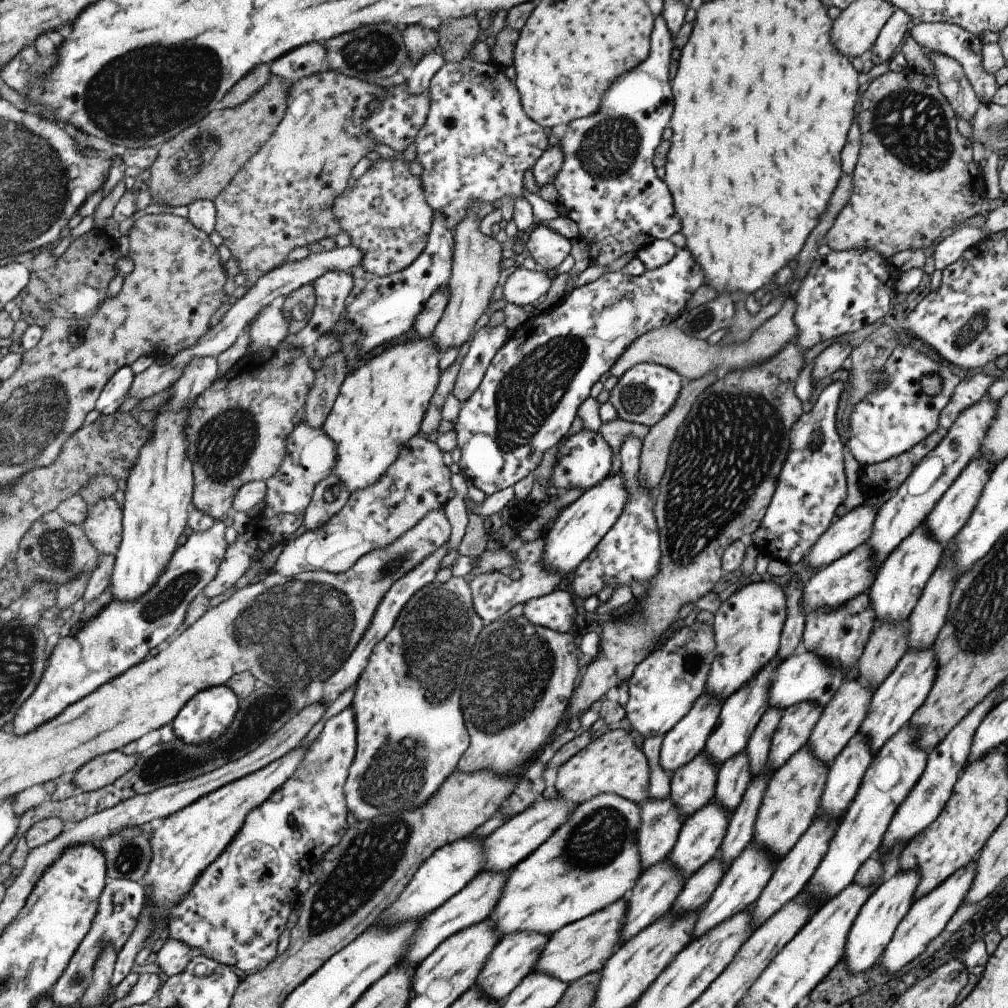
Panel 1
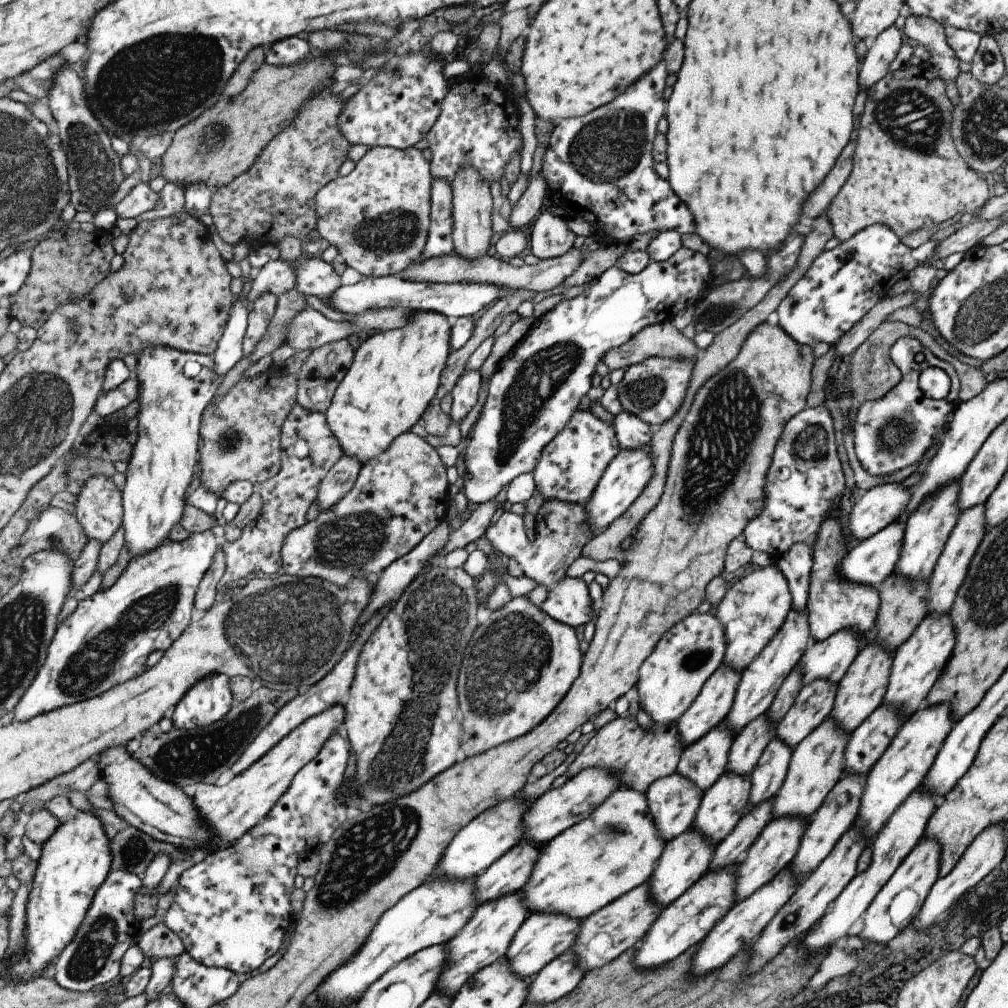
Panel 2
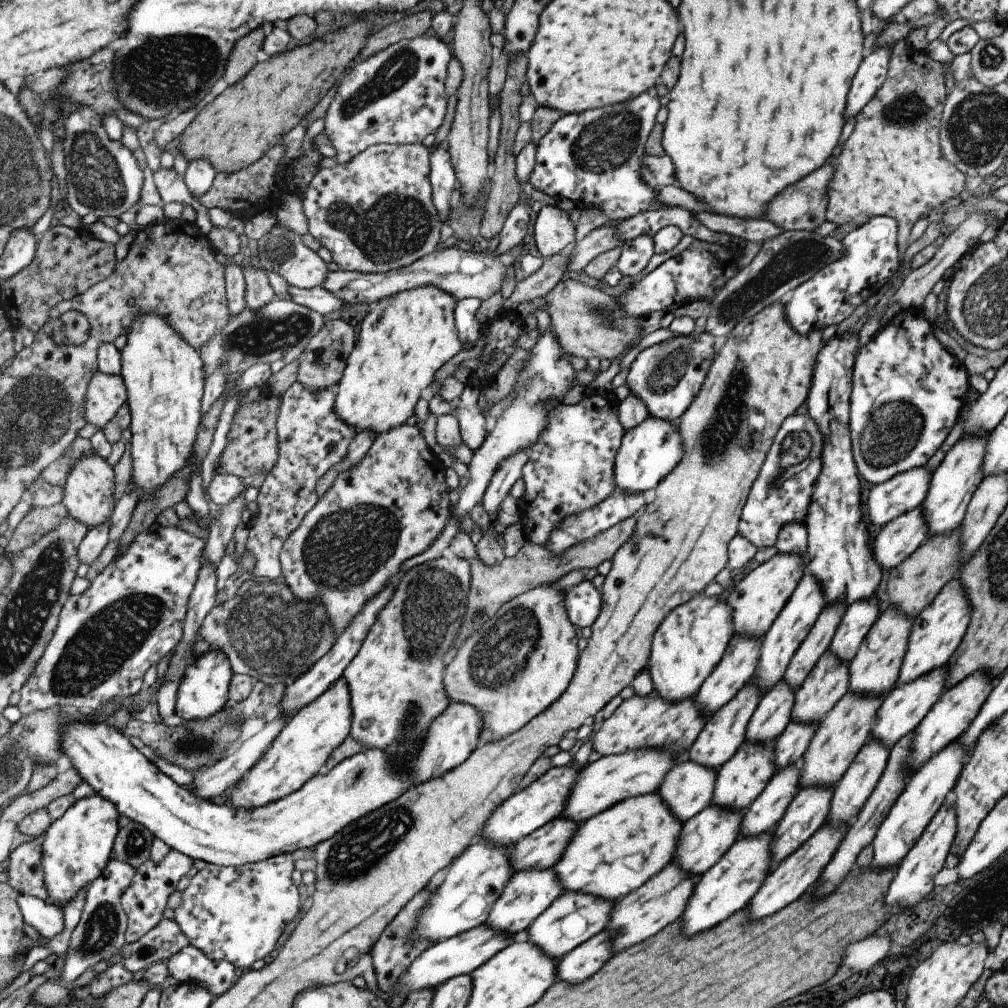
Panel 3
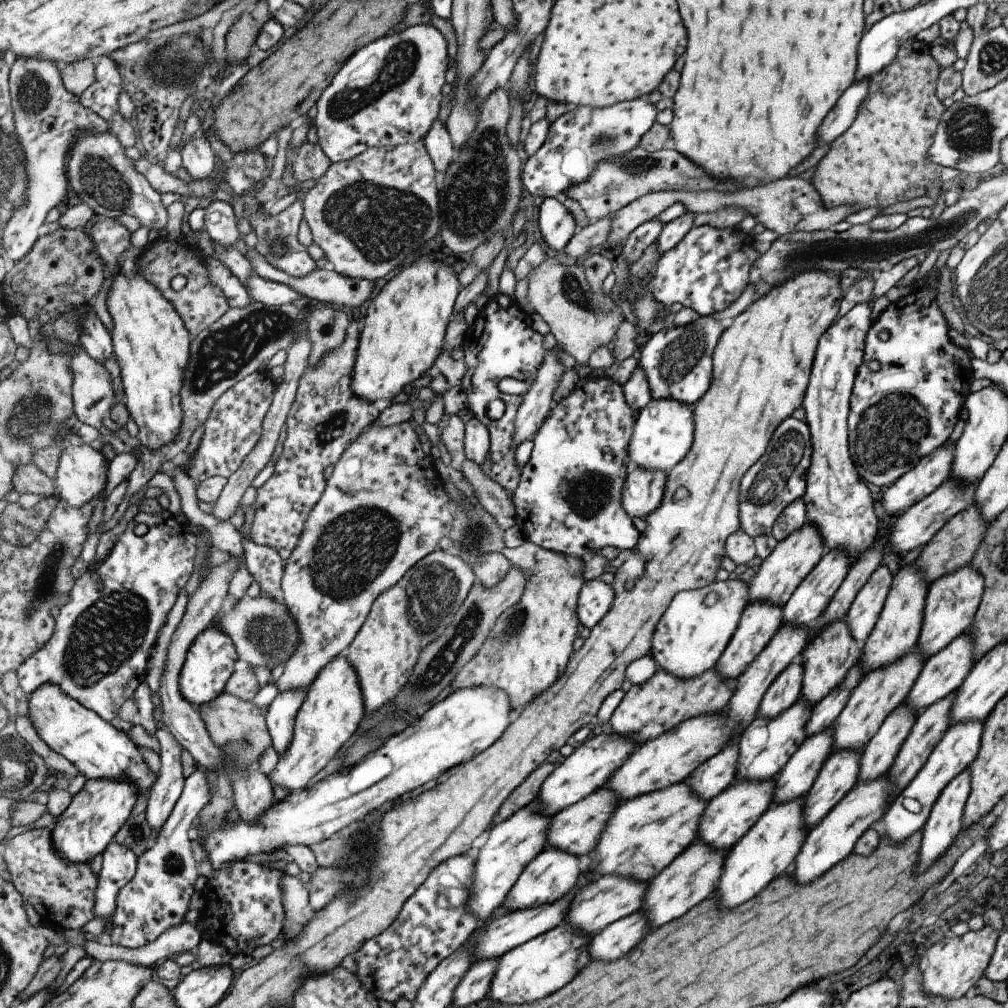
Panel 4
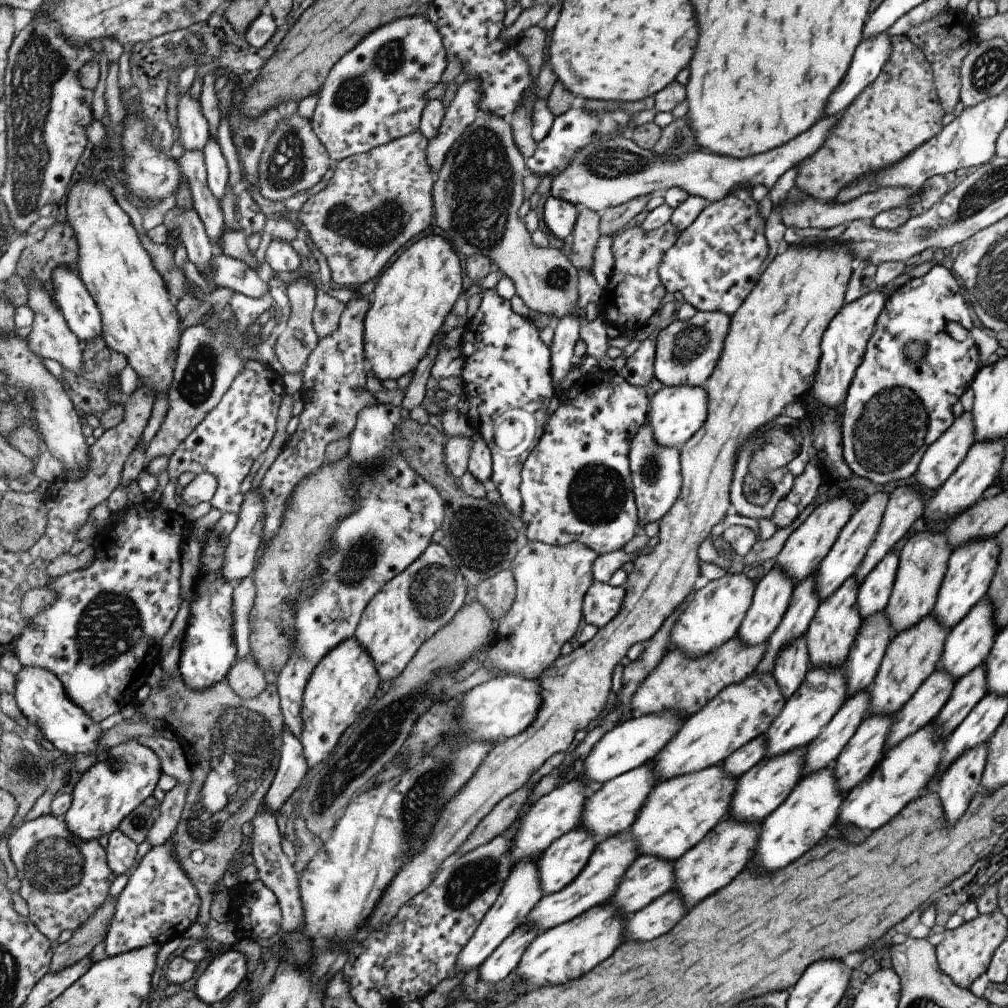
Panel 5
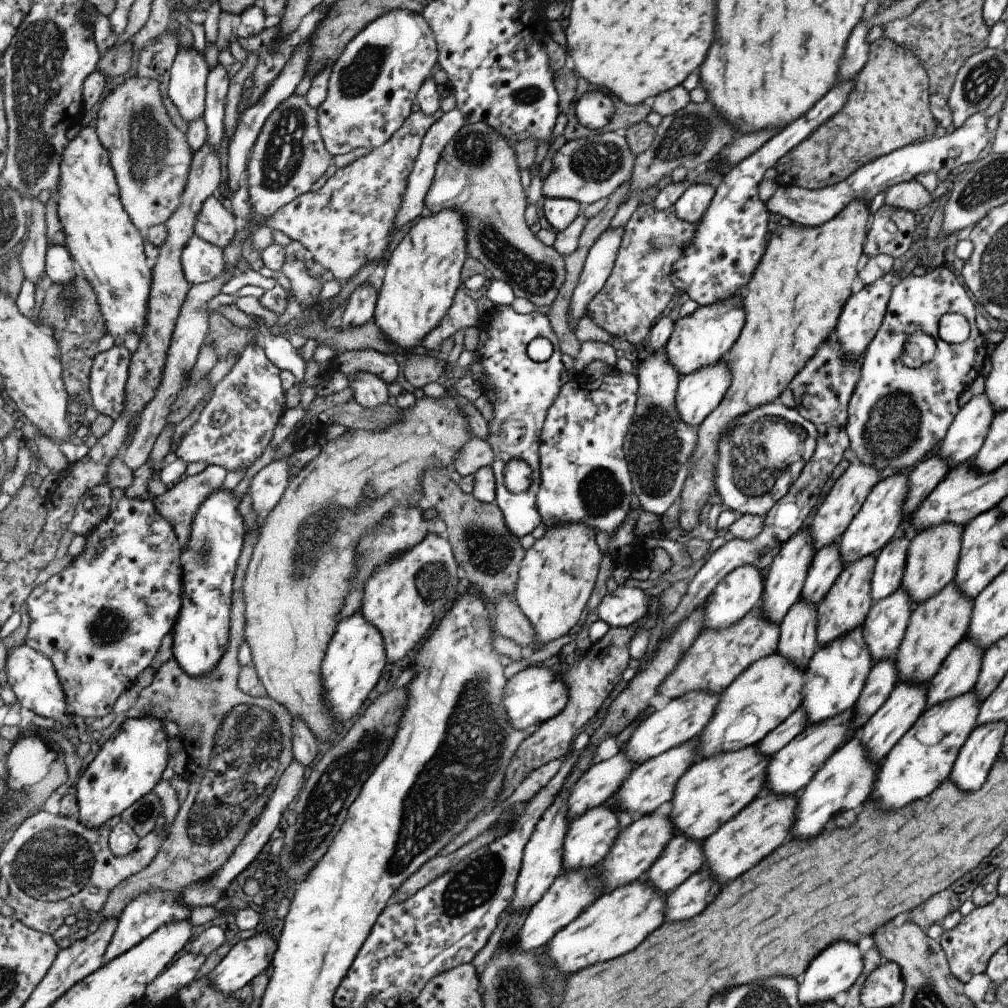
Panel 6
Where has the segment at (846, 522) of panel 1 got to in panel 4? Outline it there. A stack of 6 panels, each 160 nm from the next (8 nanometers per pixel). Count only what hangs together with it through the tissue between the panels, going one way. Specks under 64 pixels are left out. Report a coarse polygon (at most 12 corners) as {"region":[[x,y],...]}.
{"region":[[953,443],[922,456],[881,496],[896,517],[950,477]]}

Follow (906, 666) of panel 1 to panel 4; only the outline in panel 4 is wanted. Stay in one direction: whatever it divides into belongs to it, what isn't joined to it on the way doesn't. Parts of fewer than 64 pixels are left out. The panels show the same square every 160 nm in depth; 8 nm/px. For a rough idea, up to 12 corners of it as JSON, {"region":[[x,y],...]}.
{"region":[[965,565],[928,586],[922,659],[965,633],[983,594]]}

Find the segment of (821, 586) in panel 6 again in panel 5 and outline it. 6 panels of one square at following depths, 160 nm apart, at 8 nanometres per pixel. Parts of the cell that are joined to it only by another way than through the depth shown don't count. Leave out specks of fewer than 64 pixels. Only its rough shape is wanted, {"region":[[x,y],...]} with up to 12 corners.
{"region":[[814,576],[795,584],[785,614],[753,673],[770,672],[778,650],[803,637],[818,604]]}

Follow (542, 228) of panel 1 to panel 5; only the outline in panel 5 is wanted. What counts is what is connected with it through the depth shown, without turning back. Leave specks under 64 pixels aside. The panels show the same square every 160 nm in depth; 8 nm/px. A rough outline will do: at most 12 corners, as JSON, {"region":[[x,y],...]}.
{"region":[[549,195],[543,220],[552,234],[569,238],[578,213]]}

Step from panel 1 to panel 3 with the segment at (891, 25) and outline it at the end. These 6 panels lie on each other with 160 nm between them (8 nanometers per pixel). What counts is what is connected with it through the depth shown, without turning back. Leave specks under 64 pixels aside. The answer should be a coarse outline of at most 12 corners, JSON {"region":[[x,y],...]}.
{"region":[[891,46],[865,53],[843,118],[856,116],[883,85]]}

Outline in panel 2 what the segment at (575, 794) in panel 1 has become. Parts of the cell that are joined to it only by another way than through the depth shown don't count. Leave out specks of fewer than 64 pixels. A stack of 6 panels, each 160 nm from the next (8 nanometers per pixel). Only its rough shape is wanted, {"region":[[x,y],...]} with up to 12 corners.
{"region":[[617,715],[566,772],[606,768],[643,793],[676,770],[676,721],[645,730]]}

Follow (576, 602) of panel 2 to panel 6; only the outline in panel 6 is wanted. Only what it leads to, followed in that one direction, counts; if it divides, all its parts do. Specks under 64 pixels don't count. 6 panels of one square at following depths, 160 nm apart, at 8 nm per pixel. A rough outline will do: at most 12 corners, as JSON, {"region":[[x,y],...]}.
{"region":[[620,585],[596,613],[610,628],[646,616],[648,591]]}

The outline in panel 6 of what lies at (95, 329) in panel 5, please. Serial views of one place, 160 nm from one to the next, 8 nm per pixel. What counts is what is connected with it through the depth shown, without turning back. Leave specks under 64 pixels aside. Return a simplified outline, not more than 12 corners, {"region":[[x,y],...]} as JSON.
{"region":[[66,245],[48,248],[50,282],[70,283],[77,264]]}

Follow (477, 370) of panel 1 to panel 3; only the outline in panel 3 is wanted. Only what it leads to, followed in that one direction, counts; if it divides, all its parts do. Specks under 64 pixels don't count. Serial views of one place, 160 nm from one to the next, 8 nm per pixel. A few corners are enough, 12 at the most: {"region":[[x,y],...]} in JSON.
{"region":[[465,384],[453,403],[460,440],[471,451],[488,432],[479,389]]}

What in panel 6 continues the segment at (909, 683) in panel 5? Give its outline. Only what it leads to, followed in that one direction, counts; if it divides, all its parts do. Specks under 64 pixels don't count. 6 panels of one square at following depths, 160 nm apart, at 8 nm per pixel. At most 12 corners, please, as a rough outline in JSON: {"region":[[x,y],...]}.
{"region":[[948,582],[917,603],[893,658],[927,683],[965,636],[972,600]]}

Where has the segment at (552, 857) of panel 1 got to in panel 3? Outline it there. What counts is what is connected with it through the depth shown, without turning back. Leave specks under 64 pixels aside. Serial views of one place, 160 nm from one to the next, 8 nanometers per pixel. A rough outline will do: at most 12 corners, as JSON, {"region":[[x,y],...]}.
{"region":[[659,793],[581,822],[552,866],[564,891],[612,901],[674,858]]}

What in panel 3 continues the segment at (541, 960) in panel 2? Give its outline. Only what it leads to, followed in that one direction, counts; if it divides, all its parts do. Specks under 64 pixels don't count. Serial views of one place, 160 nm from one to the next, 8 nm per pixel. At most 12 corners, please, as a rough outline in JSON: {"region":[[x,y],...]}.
{"region":[[563,891],[526,928],[560,959],[605,930],[614,902]]}

